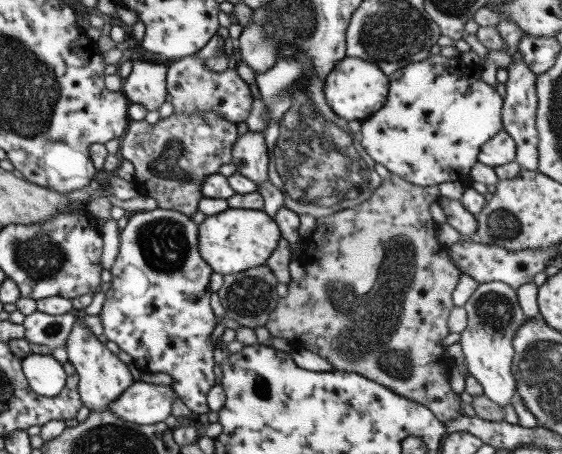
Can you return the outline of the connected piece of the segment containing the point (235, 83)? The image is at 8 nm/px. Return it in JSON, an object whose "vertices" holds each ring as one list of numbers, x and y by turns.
{"vertices":[[193,53,180,59,174,59,169,62,166,74,166,87,168,94,173,103,173,110,177,114,185,114,185,116,193,116,199,113,217,113,217,116,233,122,233,124,241,124,245,122,253,106,253,97,251,97,251,90,247,82,241,79,236,69,227,68,224,71,211,71,207,65,206,60,199,55]]}

